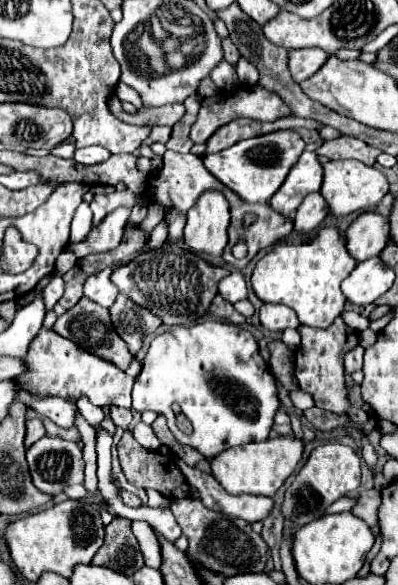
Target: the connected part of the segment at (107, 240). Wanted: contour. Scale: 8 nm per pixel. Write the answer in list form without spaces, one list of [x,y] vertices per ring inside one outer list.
[[[119,206],[113,212],[109,212],[91,232],[91,236],[75,246],[69,246],[77,258],[83,258],[87,254],[99,254],[99,252],[107,252],[119,246],[125,226],[129,222],[129,214],[131,208],[129,206]]]

